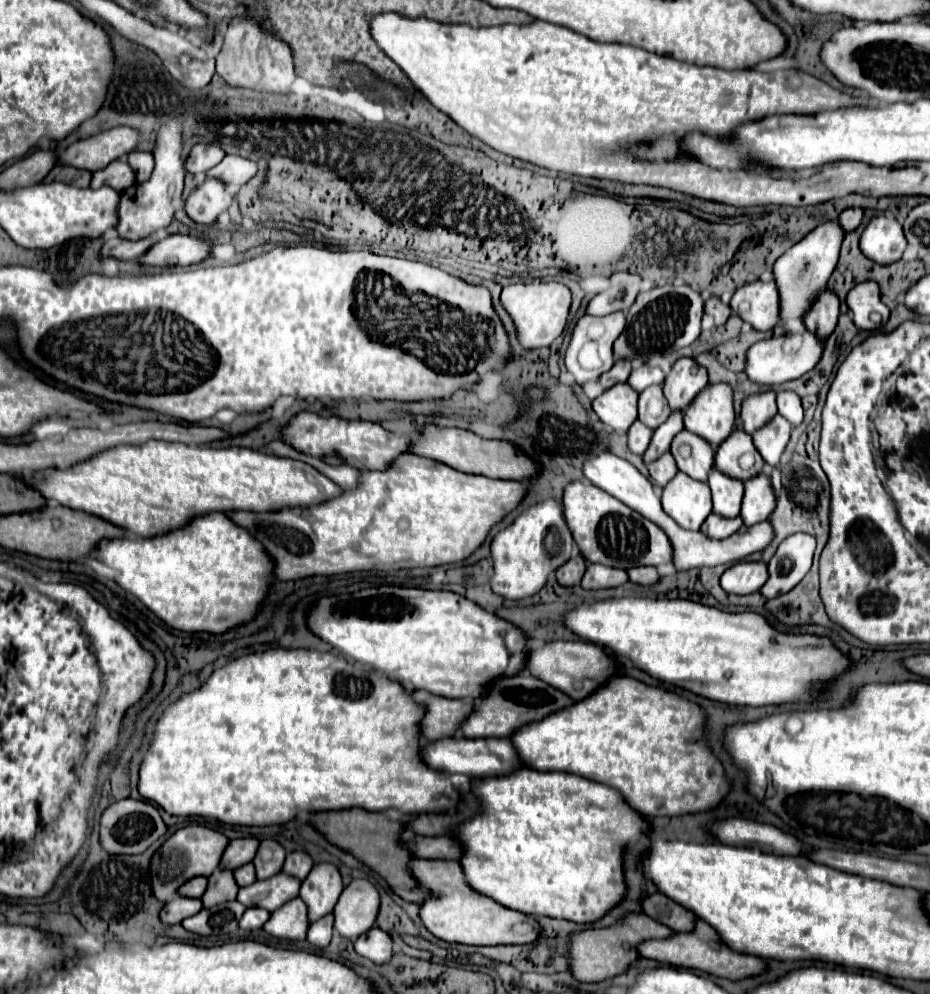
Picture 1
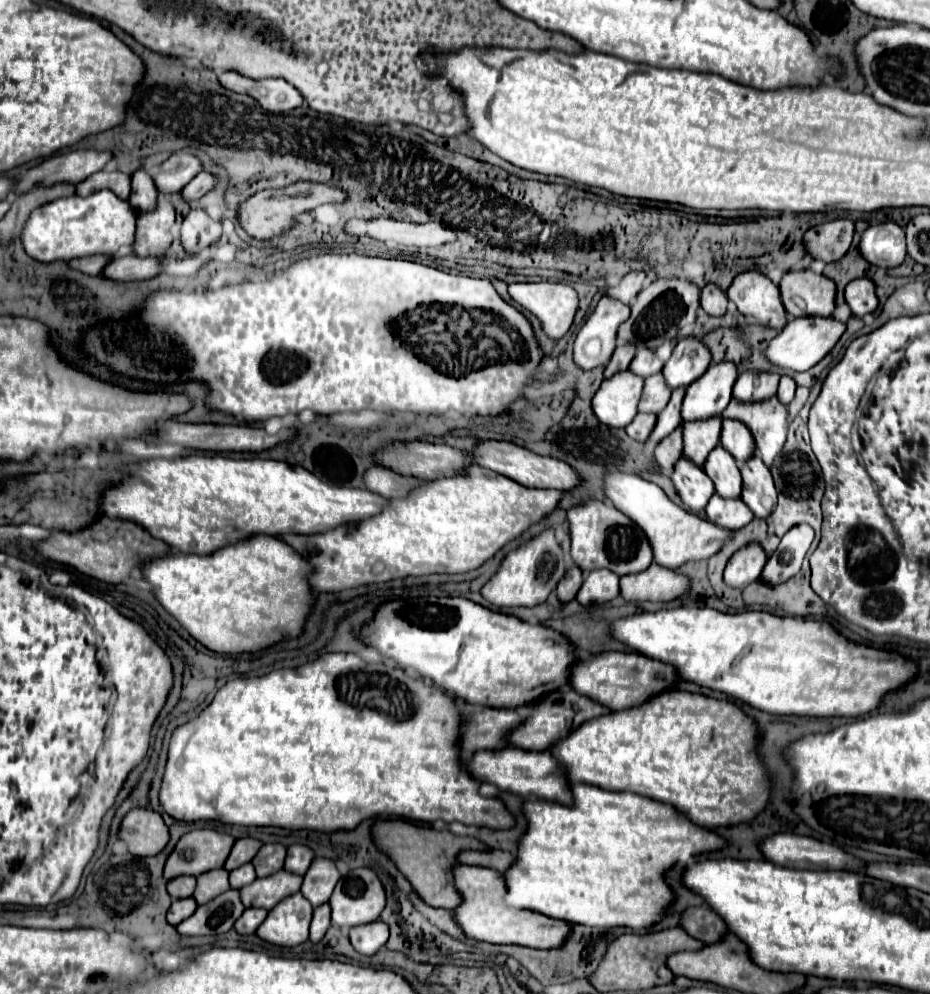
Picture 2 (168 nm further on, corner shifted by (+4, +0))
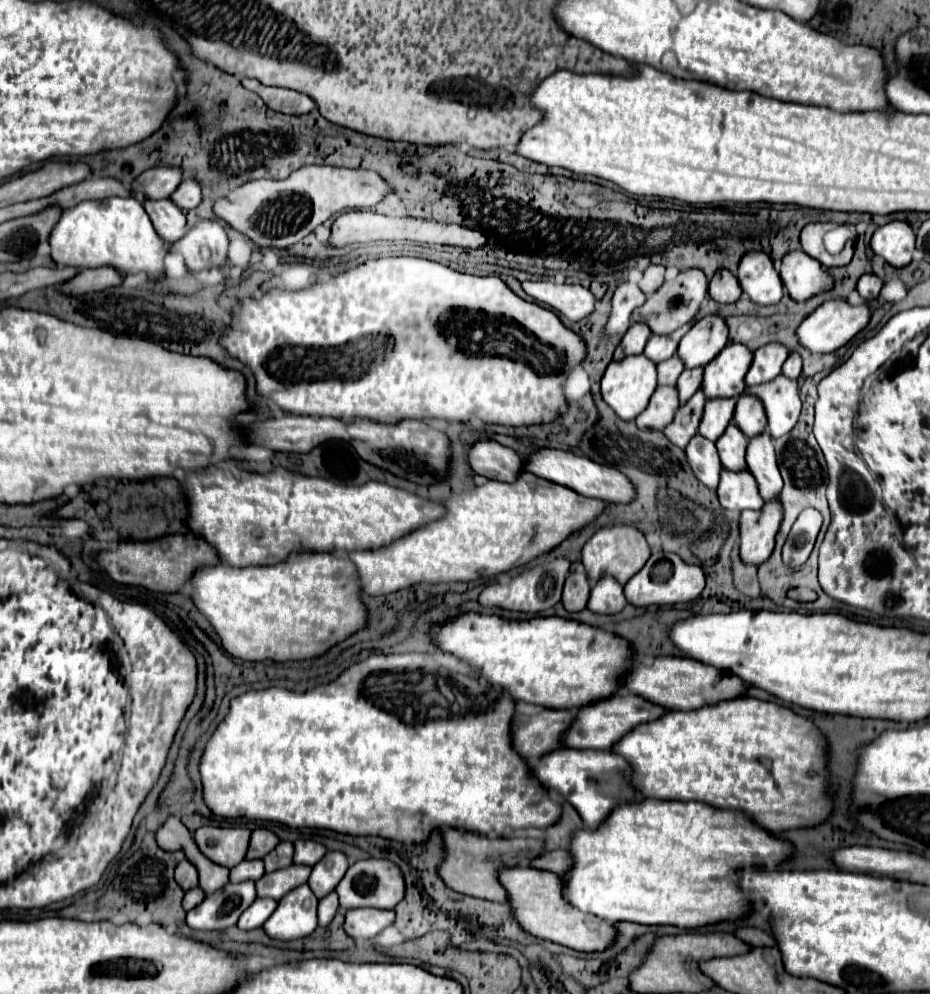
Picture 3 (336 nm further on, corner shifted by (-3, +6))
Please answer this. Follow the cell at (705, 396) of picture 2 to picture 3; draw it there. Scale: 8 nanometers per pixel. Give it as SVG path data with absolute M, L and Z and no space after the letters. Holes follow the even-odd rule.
M727 344L713 362L705 366L703 392L707 398L731 398L745 390L745 374L751 366L753 354L747 346Z

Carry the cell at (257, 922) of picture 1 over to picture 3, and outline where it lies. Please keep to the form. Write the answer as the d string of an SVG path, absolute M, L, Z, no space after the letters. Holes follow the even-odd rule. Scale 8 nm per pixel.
M257 898L239 918L237 926L241 930L253 930L265 924L265 920L273 914L273 910L277 908L277 902L273 898Z

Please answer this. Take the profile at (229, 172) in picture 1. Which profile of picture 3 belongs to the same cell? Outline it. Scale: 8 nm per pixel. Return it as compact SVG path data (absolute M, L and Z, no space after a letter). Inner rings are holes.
M183 180L181 186L177 186L177 190L169 196L169 200L177 204L181 210L197 208L201 202L201 188L195 180Z

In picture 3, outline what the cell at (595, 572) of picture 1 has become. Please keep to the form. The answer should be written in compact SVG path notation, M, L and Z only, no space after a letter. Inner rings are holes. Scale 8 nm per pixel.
M603 576L593 588L587 608L595 614L617 614L625 608L627 600L623 594L623 586L617 584L615 578Z

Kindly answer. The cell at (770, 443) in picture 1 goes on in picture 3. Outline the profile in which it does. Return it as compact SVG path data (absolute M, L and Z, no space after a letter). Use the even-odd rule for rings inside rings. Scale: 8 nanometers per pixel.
M775 378L773 382L751 386L745 390L745 394L757 396L767 414L767 432L773 438L781 438L791 432L791 428L797 424L799 412L801 412L801 400L799 400L799 386L797 380L791 378Z

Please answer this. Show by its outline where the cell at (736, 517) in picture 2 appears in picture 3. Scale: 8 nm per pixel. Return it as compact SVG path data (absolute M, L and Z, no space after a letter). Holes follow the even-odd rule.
M723 468L717 494L721 506L733 514L739 514L741 510L761 510L761 506L765 504L749 470L731 472Z

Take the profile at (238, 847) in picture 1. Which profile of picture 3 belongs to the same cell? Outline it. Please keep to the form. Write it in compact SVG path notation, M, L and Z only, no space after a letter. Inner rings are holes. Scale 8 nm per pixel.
M255 830L251 836L251 844L249 844L249 852L247 858L263 858L265 854L269 854L275 846L279 844L279 838L269 832L269 830Z

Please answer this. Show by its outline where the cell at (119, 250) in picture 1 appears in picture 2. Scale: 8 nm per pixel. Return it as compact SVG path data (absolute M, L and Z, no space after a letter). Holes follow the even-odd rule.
M96 254L96 256L86 256L86 258L70 260L70 266L76 268L76 270L80 270L80 272L84 272L84 274L98 276L104 270L104 262L110 262L110 256Z

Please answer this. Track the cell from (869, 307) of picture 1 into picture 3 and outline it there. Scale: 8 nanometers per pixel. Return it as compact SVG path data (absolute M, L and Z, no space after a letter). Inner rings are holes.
M865 274L857 282L857 290L863 300L875 300L883 288L883 280L875 274Z

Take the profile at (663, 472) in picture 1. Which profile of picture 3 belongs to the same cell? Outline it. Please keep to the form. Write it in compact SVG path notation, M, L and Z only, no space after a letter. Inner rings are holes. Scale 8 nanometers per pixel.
M701 388L689 398L689 402L679 406L673 422L663 430L665 436L675 446L685 448L689 444L689 440L697 434L701 414L703 414L703 406L705 406L705 394L701 394Z

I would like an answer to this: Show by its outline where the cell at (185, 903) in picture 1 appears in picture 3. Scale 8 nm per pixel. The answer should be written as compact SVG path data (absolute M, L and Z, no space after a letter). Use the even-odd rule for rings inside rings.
M199 886L193 888L193 890L187 890L187 892L185 892L185 898L183 898L183 908L185 908L185 910L195 908L197 904L203 902L203 898L205 898L205 892L203 892Z

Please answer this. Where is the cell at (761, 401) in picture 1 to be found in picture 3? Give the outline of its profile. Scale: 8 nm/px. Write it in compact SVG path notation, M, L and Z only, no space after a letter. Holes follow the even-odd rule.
M771 342L769 346L763 346L753 354L753 364L747 374L747 386L765 384L781 374L781 366L787 360L789 350L781 346L779 342Z

